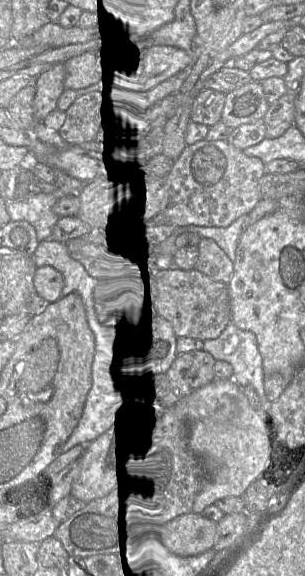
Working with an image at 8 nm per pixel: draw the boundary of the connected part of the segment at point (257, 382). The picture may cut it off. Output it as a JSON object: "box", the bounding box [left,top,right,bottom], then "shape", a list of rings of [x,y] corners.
{"box":[203,322,271,412],"shape":[[[230,322],[216,339],[203,341],[204,350],[215,360],[223,360],[233,367],[233,379],[241,386],[252,386],[260,400],[260,410],[270,412],[271,404],[264,387],[263,360],[256,336],[239,329]]]}

